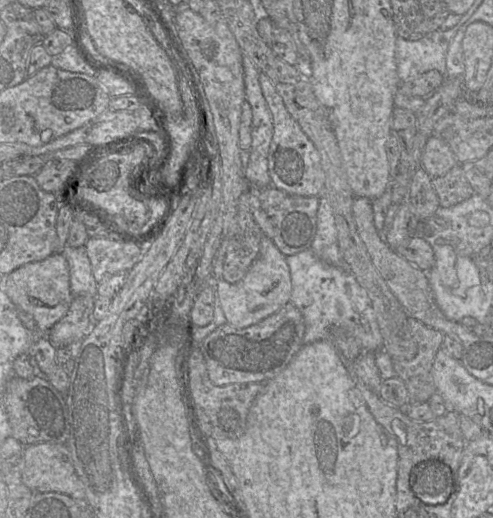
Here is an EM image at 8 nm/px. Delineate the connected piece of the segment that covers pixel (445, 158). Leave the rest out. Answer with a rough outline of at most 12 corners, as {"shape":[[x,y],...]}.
{"shape":[[432,136],[419,166],[431,177],[459,164],[450,146]]}

